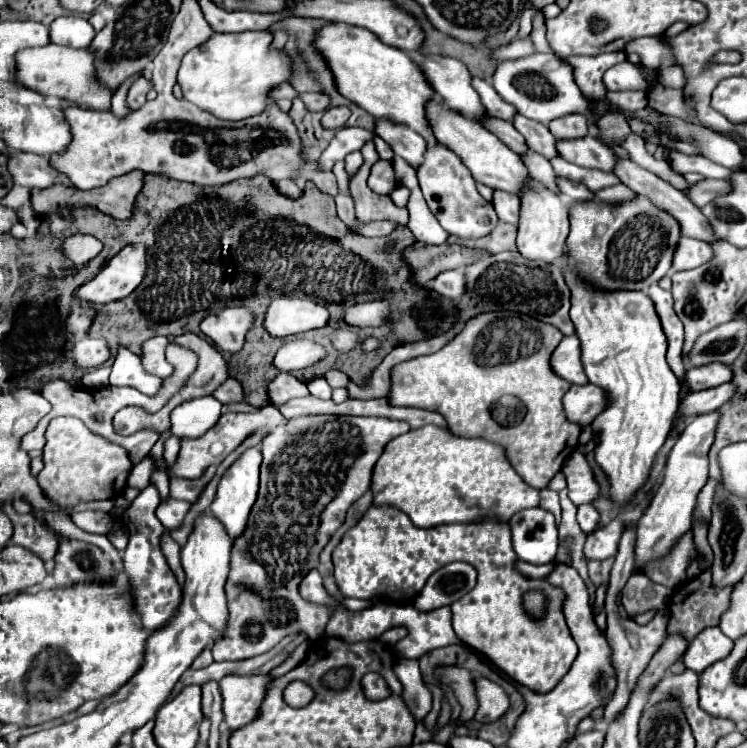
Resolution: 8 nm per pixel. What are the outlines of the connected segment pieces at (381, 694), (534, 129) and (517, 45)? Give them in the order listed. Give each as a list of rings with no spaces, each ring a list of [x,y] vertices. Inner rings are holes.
[[[372,672],[363,677],[361,685],[366,698],[370,700],[382,700],[391,694],[385,680]]]
[[[518,114],[514,118],[514,128],[526,138],[526,144],[530,144],[530,150],[542,154],[548,160],[560,156],[556,150],[556,140],[554,136],[550,136],[550,130],[544,124]]]
[[[530,38],[526,40],[514,40],[512,44],[506,44],[506,46],[500,46],[492,52],[492,56],[496,60],[504,60],[504,58],[522,58],[522,56],[530,56],[534,52],[534,46],[530,42]]]

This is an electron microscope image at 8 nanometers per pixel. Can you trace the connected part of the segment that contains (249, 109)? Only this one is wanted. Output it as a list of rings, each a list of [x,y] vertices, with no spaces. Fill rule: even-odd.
[[[270,30],[210,36],[182,58],[178,84],[184,98],[220,120],[244,120],[264,112],[272,102],[270,92],[292,76],[292,60],[284,50],[272,48],[272,40]]]

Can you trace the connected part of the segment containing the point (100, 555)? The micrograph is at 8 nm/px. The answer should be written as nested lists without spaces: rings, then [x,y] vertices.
[[[82,540],[60,542],[54,560],[56,566],[52,578],[56,588],[68,588],[74,584],[112,584],[118,582],[120,576],[120,572],[98,546],[86,544]]]

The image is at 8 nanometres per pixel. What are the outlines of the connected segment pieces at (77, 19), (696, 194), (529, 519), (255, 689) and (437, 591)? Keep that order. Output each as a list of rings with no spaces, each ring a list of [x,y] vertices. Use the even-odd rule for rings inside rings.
[[[72,14],[54,20],[50,24],[50,42],[58,46],[70,46],[70,48],[84,48],[90,46],[96,32],[90,26],[90,22],[84,16]]]
[[[700,180],[696,184],[690,184],[684,194],[690,200],[694,200],[694,204],[698,204],[698,208],[702,208],[706,202],[712,202],[722,192],[728,192],[728,186],[724,180]]]
[[[542,508],[520,510],[510,518],[512,546],[520,560],[550,564],[558,552],[558,528],[554,516]]]
[[[228,674],[219,682],[223,698],[223,714],[230,730],[240,730],[256,720],[266,688],[272,680],[268,676],[238,676]]]
[[[452,562],[436,570],[422,592],[414,598],[414,606],[422,612],[454,604],[476,584],[476,570],[466,562]]]

